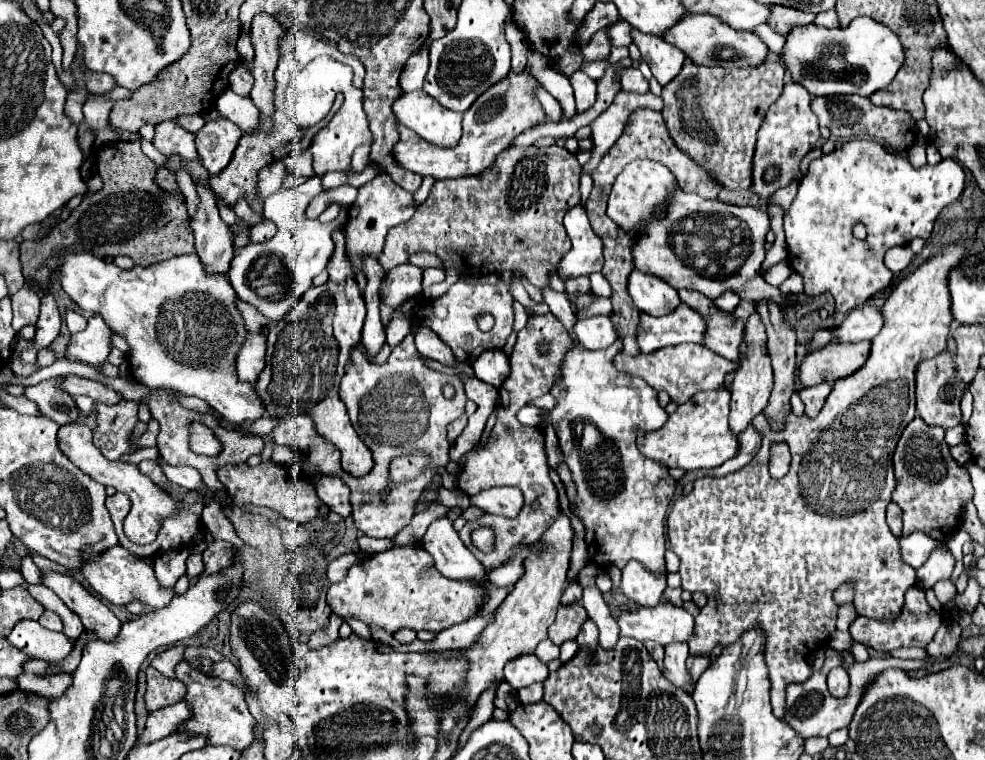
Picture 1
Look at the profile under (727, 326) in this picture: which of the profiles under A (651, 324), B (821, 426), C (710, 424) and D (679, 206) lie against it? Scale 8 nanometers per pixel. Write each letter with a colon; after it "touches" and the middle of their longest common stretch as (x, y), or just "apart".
A: touches (699, 315)
B: apart
C: apart
D: touches (697, 291)

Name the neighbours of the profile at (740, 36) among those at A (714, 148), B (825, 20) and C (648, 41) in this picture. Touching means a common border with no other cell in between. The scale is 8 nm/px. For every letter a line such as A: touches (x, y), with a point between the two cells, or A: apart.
A: touches (725, 68)
B: apart
C: touches (674, 45)

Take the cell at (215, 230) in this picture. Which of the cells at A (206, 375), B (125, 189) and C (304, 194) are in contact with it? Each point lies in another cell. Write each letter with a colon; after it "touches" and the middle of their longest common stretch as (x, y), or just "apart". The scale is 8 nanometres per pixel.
A: touches (206, 266)
B: touches (193, 237)
C: touches (231, 260)

